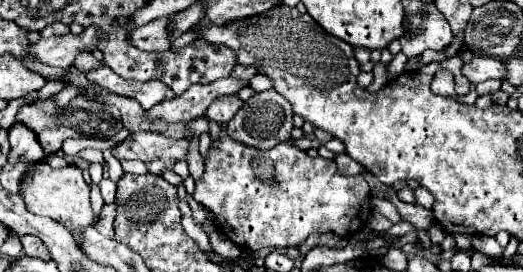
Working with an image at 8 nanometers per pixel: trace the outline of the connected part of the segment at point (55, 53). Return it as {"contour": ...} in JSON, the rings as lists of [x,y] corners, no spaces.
{"contour":[[[85,30],[81,36],[53,36],[53,38],[41,38],[39,42],[31,44],[27,50],[27,58],[47,64],[47,66],[57,66],[57,68],[69,68],[73,64],[73,58],[79,52],[91,52],[97,44],[97,30]]]}

